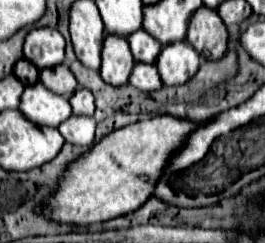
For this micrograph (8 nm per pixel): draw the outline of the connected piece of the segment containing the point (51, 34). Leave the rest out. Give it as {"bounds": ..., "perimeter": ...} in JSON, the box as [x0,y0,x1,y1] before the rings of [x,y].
{"bounds":[24,28,66,70],"perimeter":[[[32,28],[24,42],[24,58],[28,58],[38,70],[64,64],[66,40],[54,28]]]}

